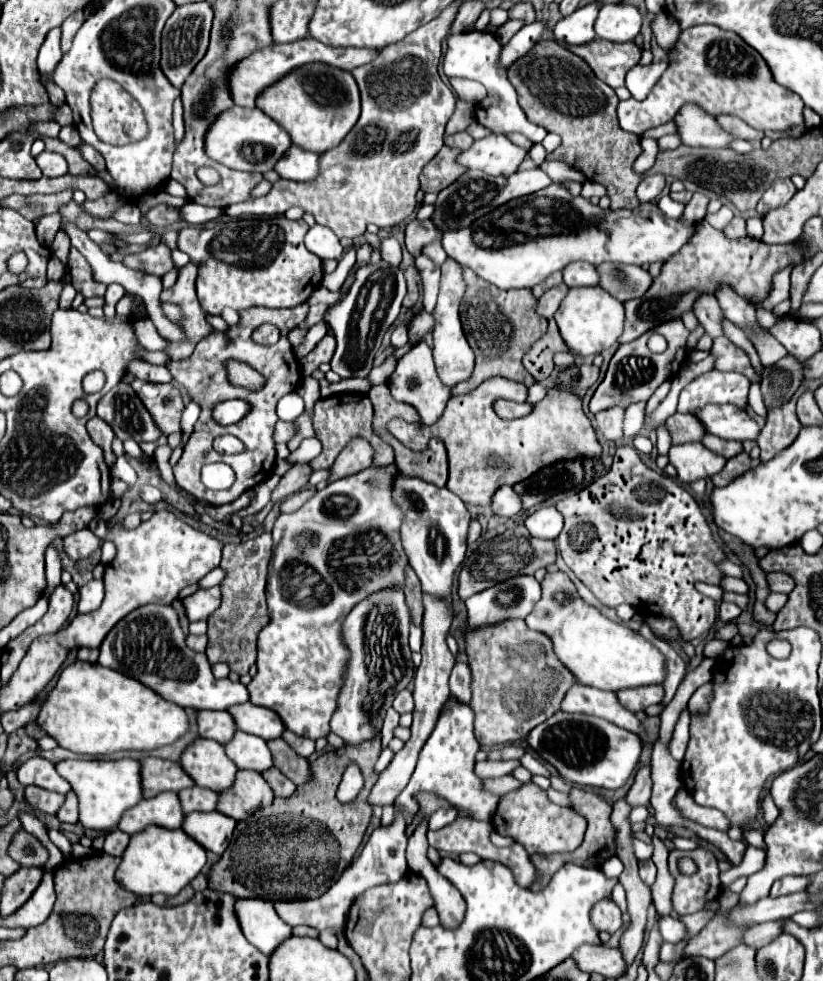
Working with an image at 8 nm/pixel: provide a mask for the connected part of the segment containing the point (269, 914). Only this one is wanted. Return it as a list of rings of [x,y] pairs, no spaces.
[[[236,899],[234,913],[244,937],[266,957],[292,935],[292,929],[276,915],[272,901],[266,899]]]

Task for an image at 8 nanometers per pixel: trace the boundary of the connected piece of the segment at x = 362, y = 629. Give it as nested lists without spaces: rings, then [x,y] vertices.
[[[388,587],[372,593],[344,617],[342,643],[350,651],[344,681],[338,693],[338,707],[330,719],[330,731],[340,735],[344,743],[358,745],[370,741],[380,729],[386,709],[398,691],[408,687],[414,677],[414,665],[408,647],[410,613],[402,587]]]

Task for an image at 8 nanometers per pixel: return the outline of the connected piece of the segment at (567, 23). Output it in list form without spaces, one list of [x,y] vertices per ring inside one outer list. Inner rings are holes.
[[[588,3],[578,7],[574,13],[562,17],[554,25],[554,37],[560,43],[568,43],[568,45],[582,45],[596,39],[594,21],[598,17],[598,9],[600,9],[598,3]]]

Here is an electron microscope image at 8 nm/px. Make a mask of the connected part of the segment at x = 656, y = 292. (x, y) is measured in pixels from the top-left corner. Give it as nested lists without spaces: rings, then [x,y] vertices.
[[[706,221],[696,225],[696,233],[690,243],[686,243],[674,257],[670,257],[662,265],[660,277],[654,279],[652,287],[638,299],[624,303],[626,321],[624,333],[618,337],[618,343],[630,343],[638,339],[642,333],[660,325],[662,321],[670,321],[682,317],[684,311],[690,311],[696,297],[700,293],[714,293],[714,289],[724,283],[734,287],[746,301],[760,303],[772,285],[772,275],[784,269],[790,263],[802,263],[802,251],[796,243],[790,245],[766,245],[762,241],[742,237],[728,239],[722,231],[710,227]]]

